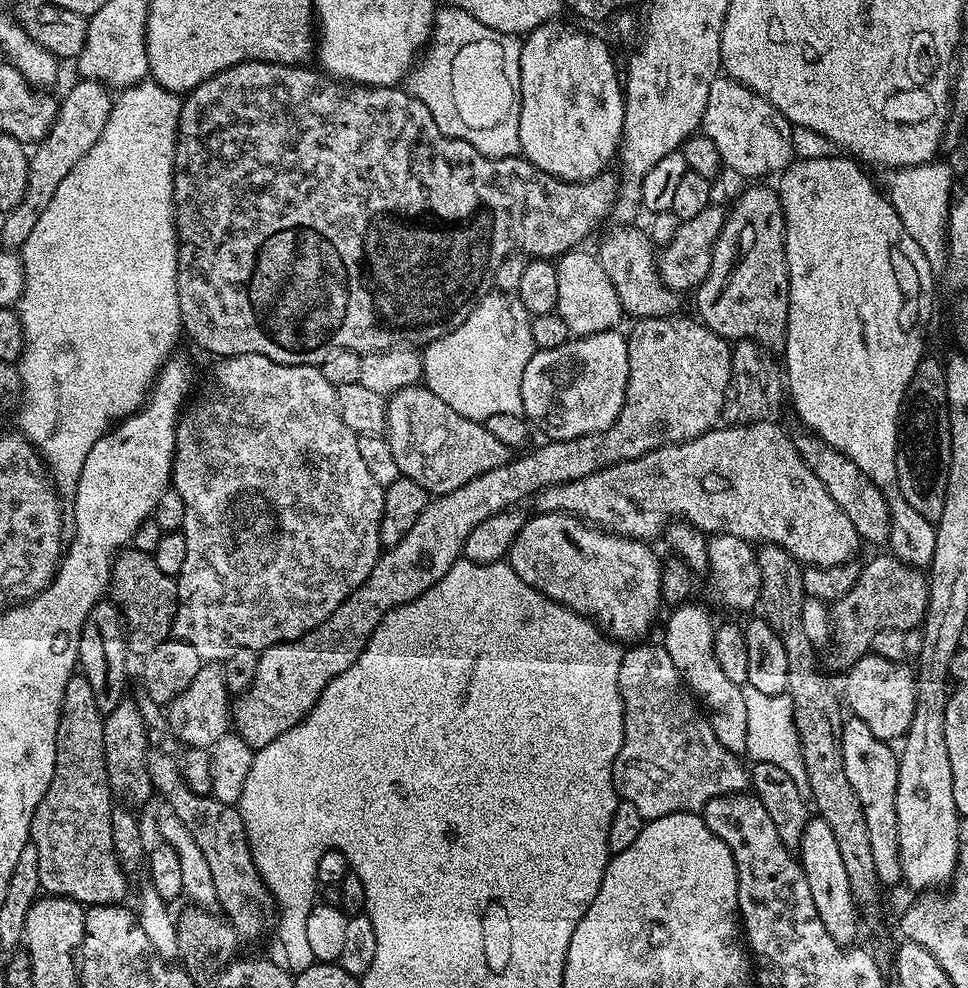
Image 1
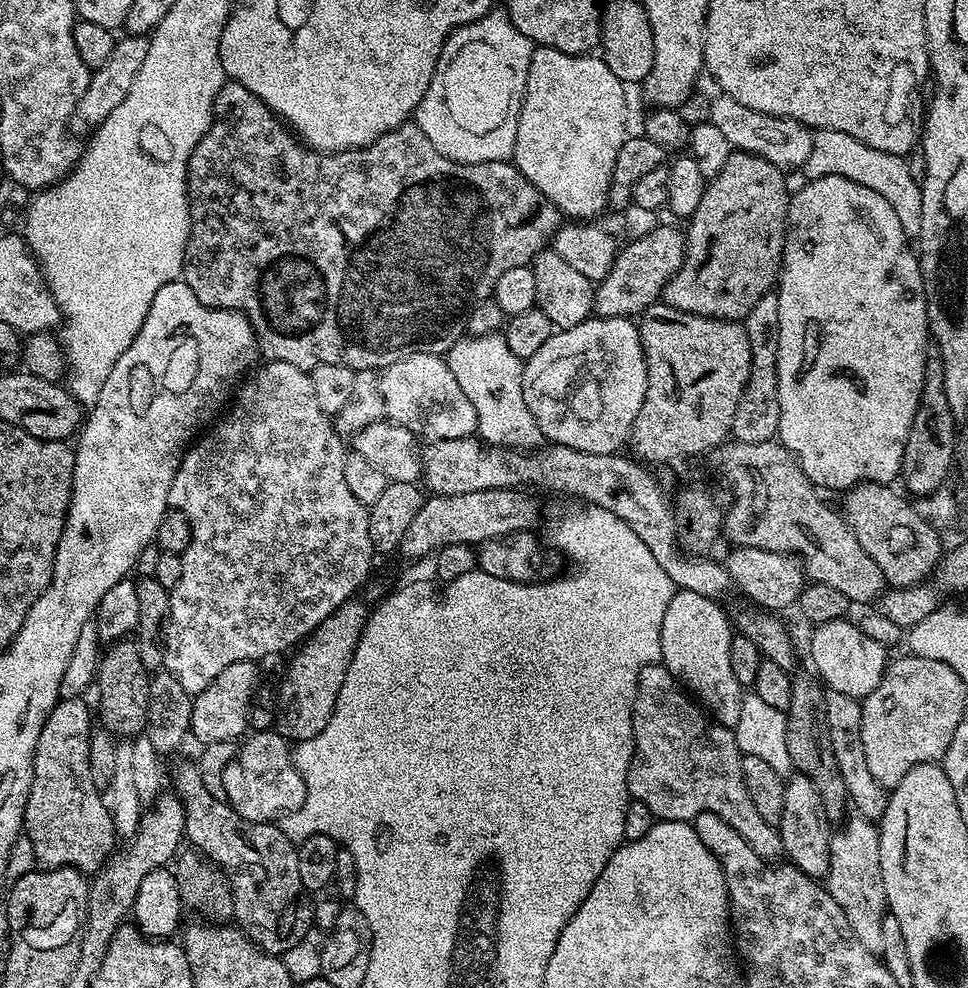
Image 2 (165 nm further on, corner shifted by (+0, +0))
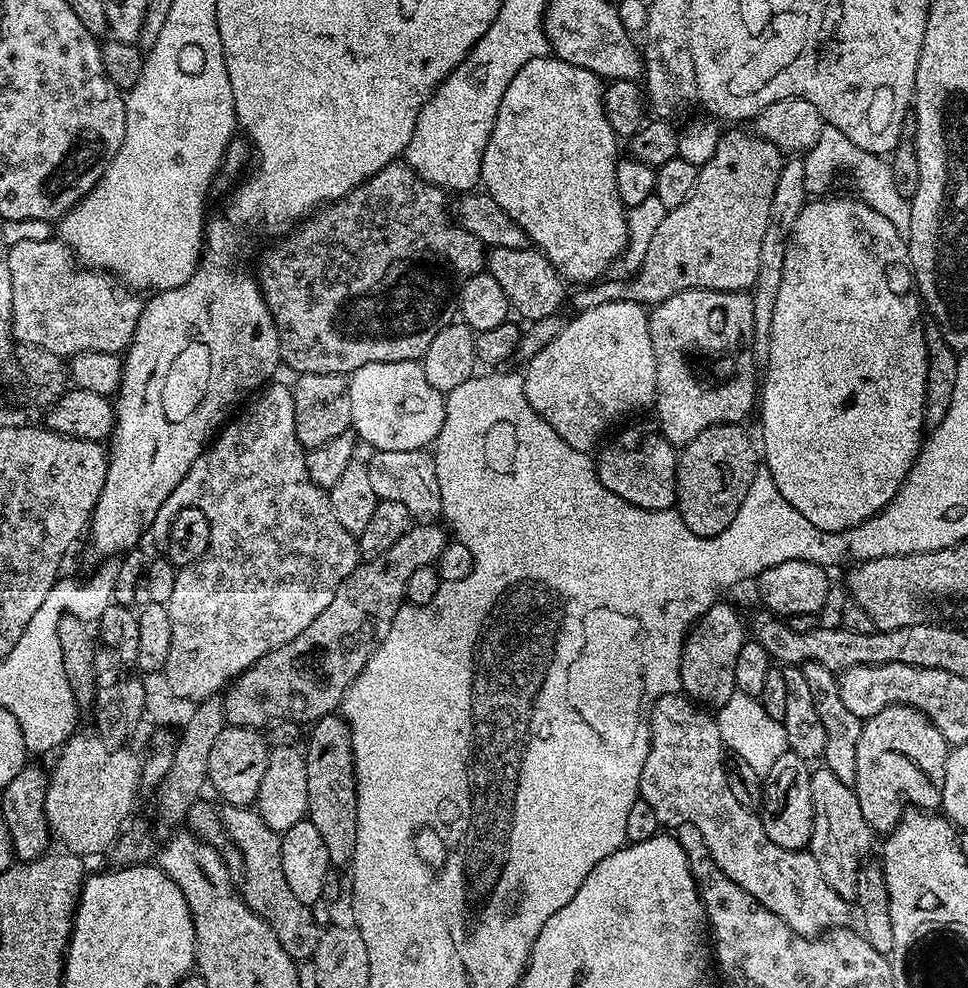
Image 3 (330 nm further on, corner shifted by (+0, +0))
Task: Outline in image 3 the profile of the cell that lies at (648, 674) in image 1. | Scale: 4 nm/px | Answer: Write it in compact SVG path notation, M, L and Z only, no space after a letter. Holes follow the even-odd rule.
M684 694L663 696L652 705L648 730L652 734L652 741L648 744L646 762L642 766L639 799L650 802L654 814L658 814L661 826L675 826L686 822L698 826L698 830L702 830L706 850L714 858L722 874L738 882L738 886L742 886L746 894L762 902L766 910L782 918L782 922L786 922L786 926L793 928L799 936L815 938L849 923L849 901L842 899L834 890L834 886L830 886L826 878L822 878L822 870L818 870L818 862L814 862L812 853L807 850L795 852L782 846L774 846L774 842L766 838L766 830L762 830L759 815L753 809L742 806L742 802L738 802L738 798L730 794L724 769L726 749L716 725L716 717L711 711L697 706Z

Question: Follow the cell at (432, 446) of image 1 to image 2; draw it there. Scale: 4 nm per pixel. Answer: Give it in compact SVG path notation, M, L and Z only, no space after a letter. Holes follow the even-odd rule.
M467 436L453 440L433 440L422 452L422 480L428 483L427 491L438 496L453 496L454 494L470 494L474 490L490 490L491 488L523 489L523 484L534 484L542 488L550 488L554 492L565 492L568 496L577 496L577 501L597 504L600 508L610 510L642 542L646 550L654 554L658 566L666 570L670 582L677 588L685 588L696 596L705 596L708 600L716 600L724 596L728 588L733 587L732 579L728 576L727 567L723 563L715 564L712 558L693 558L683 552L676 540L676 514L673 501L660 489L660 484L651 476L649 469L643 463L637 462L631 455L617 454L586 454L582 450L574 450L570 446L549 443L535 450L517 450L514 448L498 448L484 443L479 438Z

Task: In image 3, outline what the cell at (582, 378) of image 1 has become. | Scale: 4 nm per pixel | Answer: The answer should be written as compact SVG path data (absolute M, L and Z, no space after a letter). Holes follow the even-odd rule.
M615 300L595 306L571 317L565 330L538 355L527 361L523 369L524 393L535 412L545 420L574 450L588 452L597 447L596 439L619 416L628 416L656 399L656 355L650 346L648 312L645 305L632 300Z

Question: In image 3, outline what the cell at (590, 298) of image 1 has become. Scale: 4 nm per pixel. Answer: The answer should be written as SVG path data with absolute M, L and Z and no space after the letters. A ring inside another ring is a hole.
M535 247L526 248L492 248L486 256L486 271L498 282L506 294L511 311L521 316L524 322L546 318L561 311L566 304L566 281L547 256Z

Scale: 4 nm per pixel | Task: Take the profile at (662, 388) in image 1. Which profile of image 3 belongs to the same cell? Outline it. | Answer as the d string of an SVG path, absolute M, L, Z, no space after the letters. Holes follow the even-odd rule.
M695 288L666 298L648 312L650 346L656 355L655 423L660 433L673 444L690 443L702 430L715 424L739 424L747 421L748 411L758 404L758 361L752 351L754 338L754 302L748 292L719 292Z

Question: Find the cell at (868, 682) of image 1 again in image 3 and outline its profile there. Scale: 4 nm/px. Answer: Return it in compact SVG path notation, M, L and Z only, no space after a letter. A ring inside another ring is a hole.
M908 704L888 705L864 720L862 738L858 738L858 770L854 787L862 818L866 818L875 833L891 832L909 806L916 810L936 810L941 807L949 751L950 743L939 732L938 726Z

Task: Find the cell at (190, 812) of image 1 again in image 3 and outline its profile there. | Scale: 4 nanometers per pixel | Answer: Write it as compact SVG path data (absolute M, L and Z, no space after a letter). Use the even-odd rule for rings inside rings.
M224 806L220 808L220 817L226 826L226 834L231 847L240 851L242 861L242 873L244 872L244 888L242 884L242 895L244 901L274 930L278 942L282 942L282 950L290 954L297 962L311 961L312 956L318 950L320 941L321 925L316 924L312 916L312 909L309 905L298 902L298 898L290 891L290 886L286 883L286 874L282 874L282 846L280 845L281 833L270 830L266 822L262 822L260 813L252 806Z

